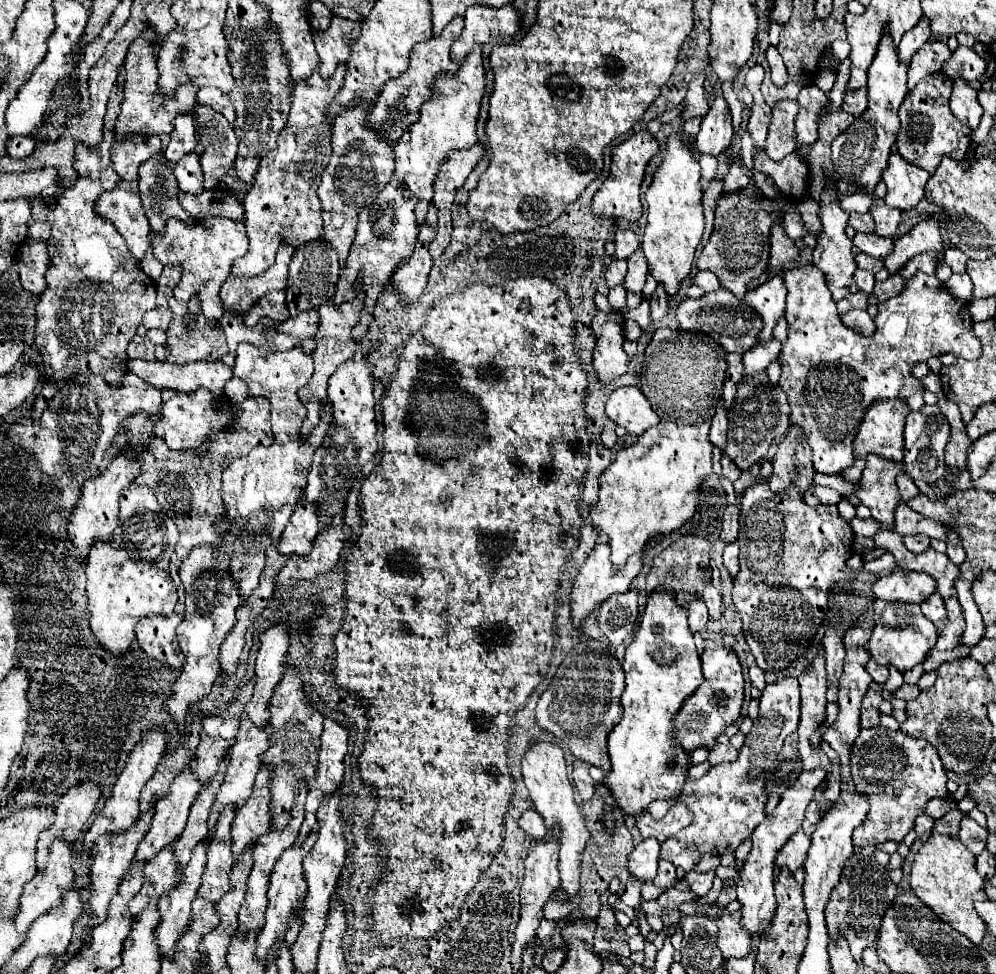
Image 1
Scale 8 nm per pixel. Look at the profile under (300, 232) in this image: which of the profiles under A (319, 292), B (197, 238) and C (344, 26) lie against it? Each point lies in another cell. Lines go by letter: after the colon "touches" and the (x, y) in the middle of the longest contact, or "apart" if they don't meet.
A: touches (307, 242)
B: touches (247, 247)
C: touches (332, 75)

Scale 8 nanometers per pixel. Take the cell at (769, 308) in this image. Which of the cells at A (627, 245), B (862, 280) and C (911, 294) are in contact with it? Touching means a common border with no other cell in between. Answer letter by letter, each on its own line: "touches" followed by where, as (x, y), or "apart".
A: apart
B: apart
C: touches (786, 294)

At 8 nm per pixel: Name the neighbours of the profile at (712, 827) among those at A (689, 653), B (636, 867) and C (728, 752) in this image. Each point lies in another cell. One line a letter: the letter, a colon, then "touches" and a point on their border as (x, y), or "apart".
A: touches (669, 798)
B: touches (659, 850)
C: touches (727, 761)

